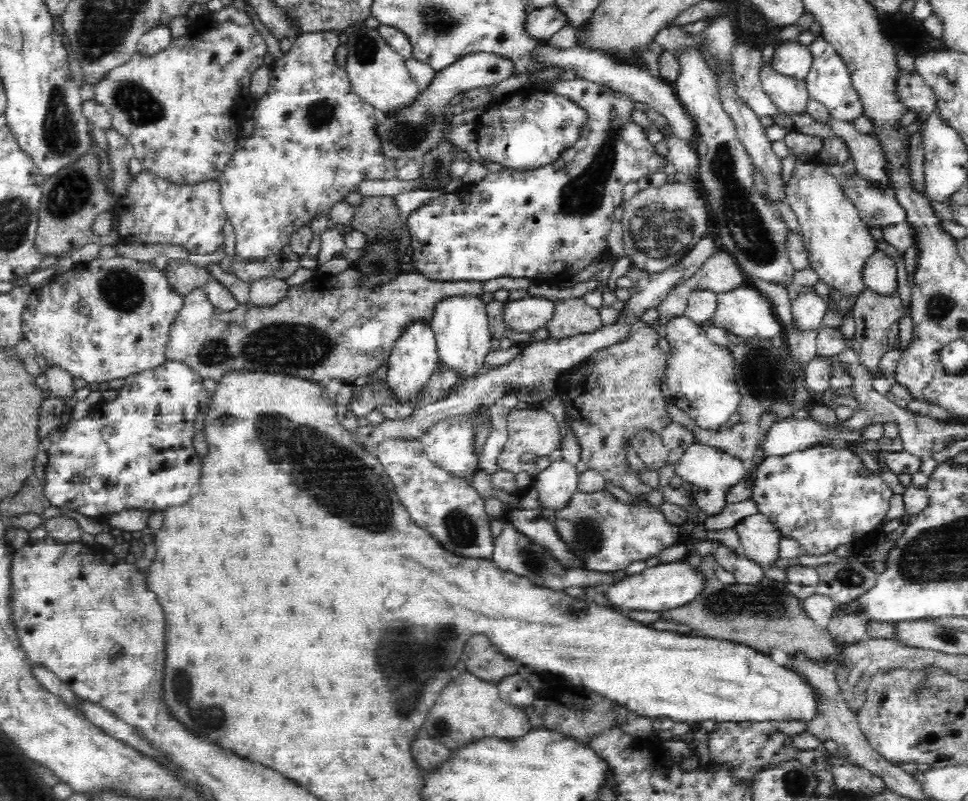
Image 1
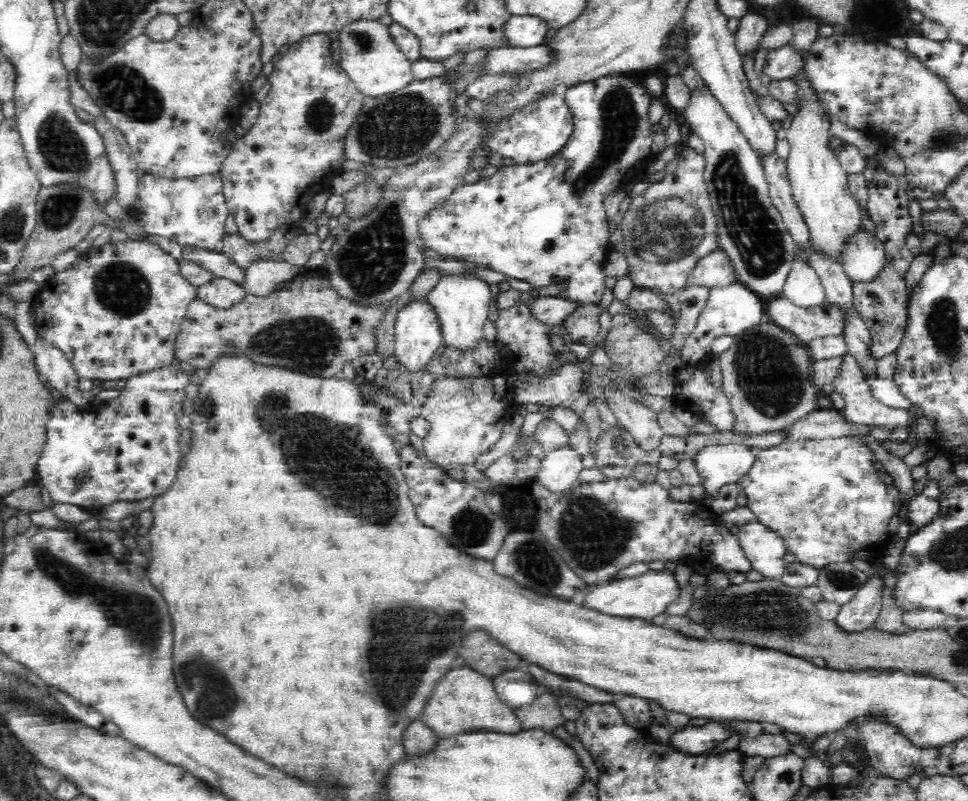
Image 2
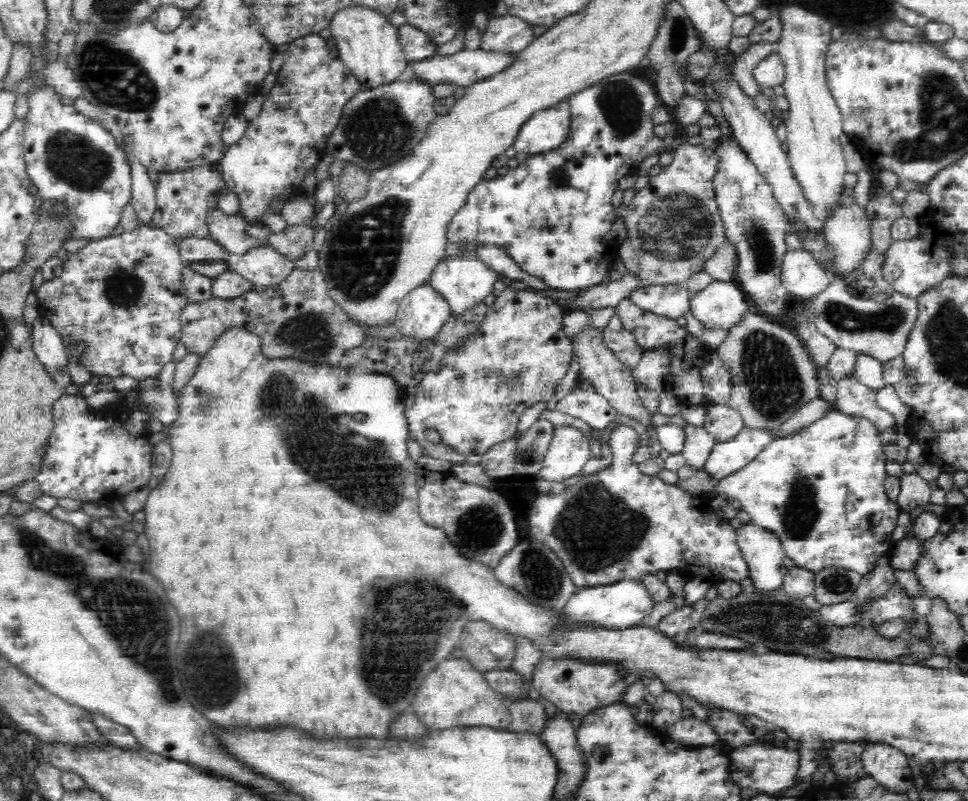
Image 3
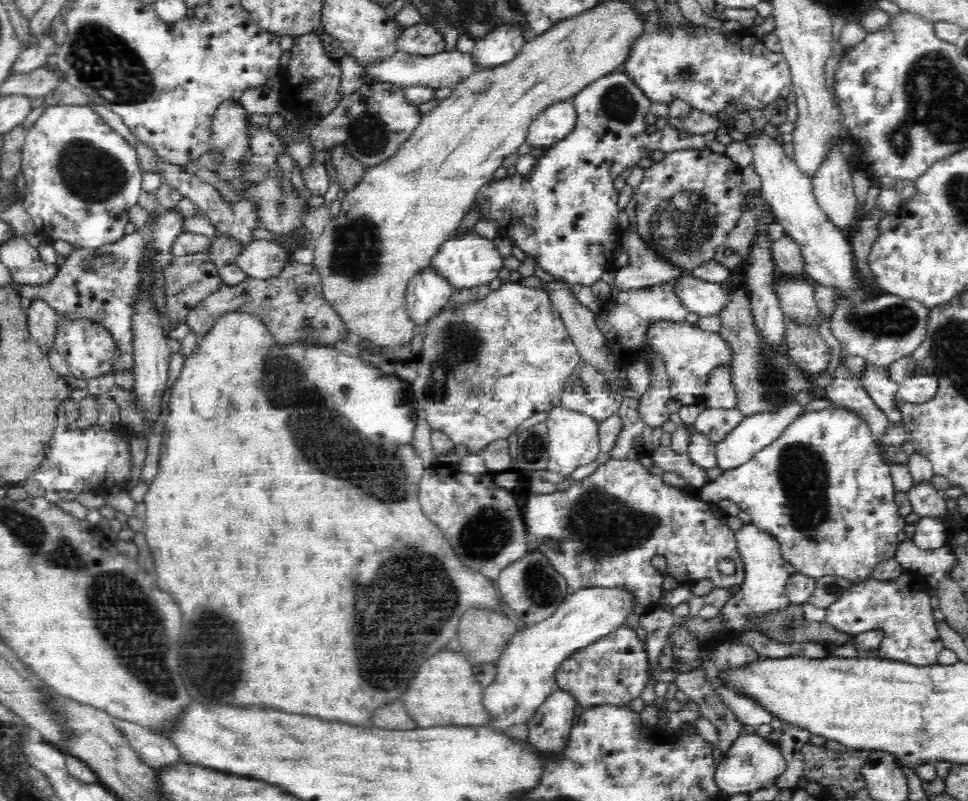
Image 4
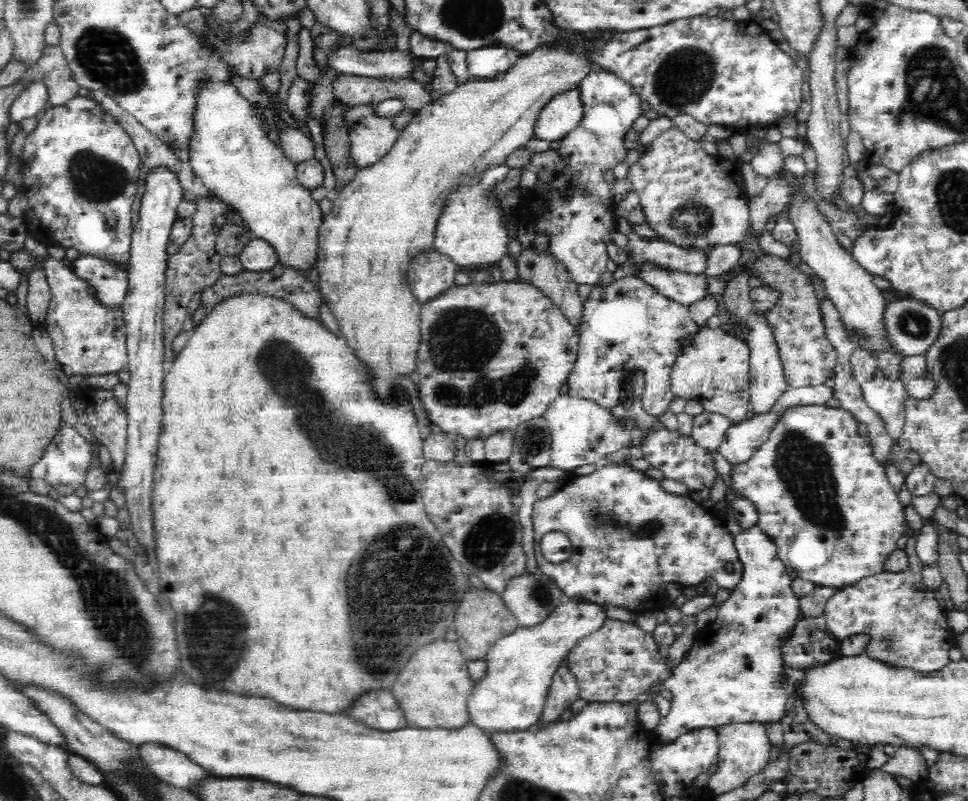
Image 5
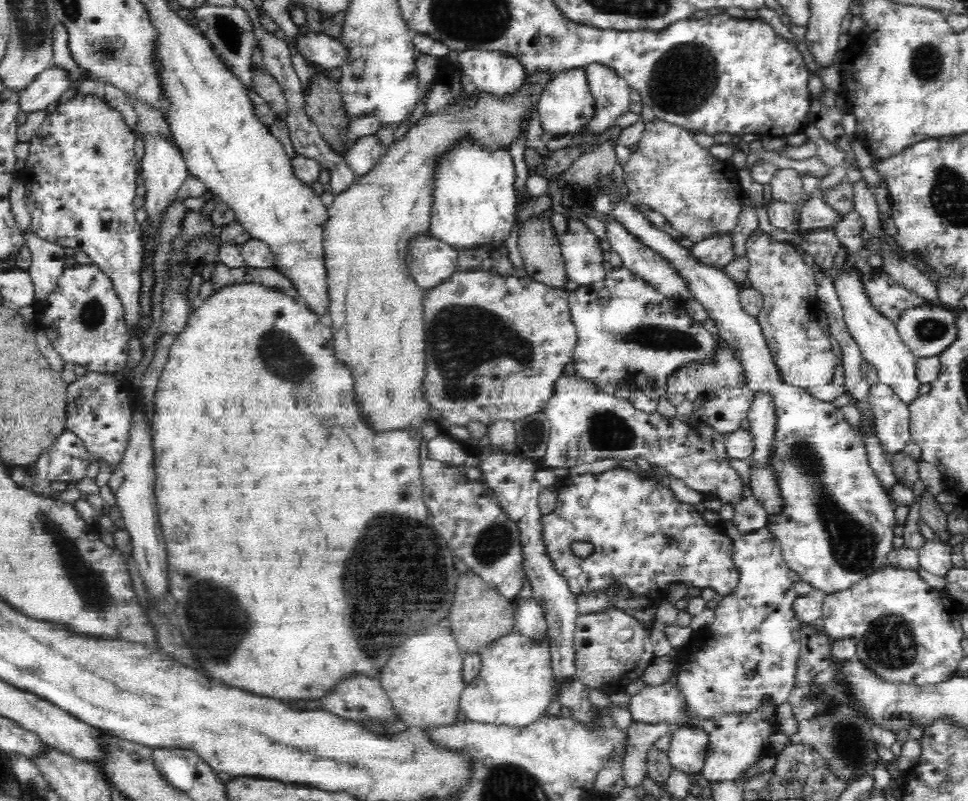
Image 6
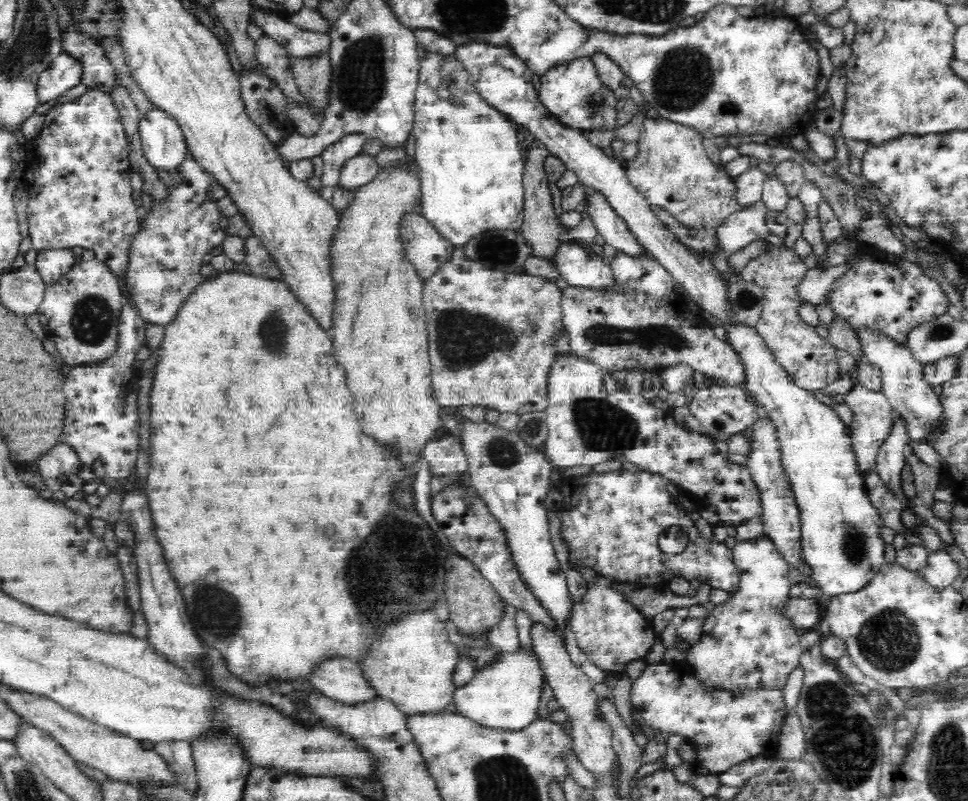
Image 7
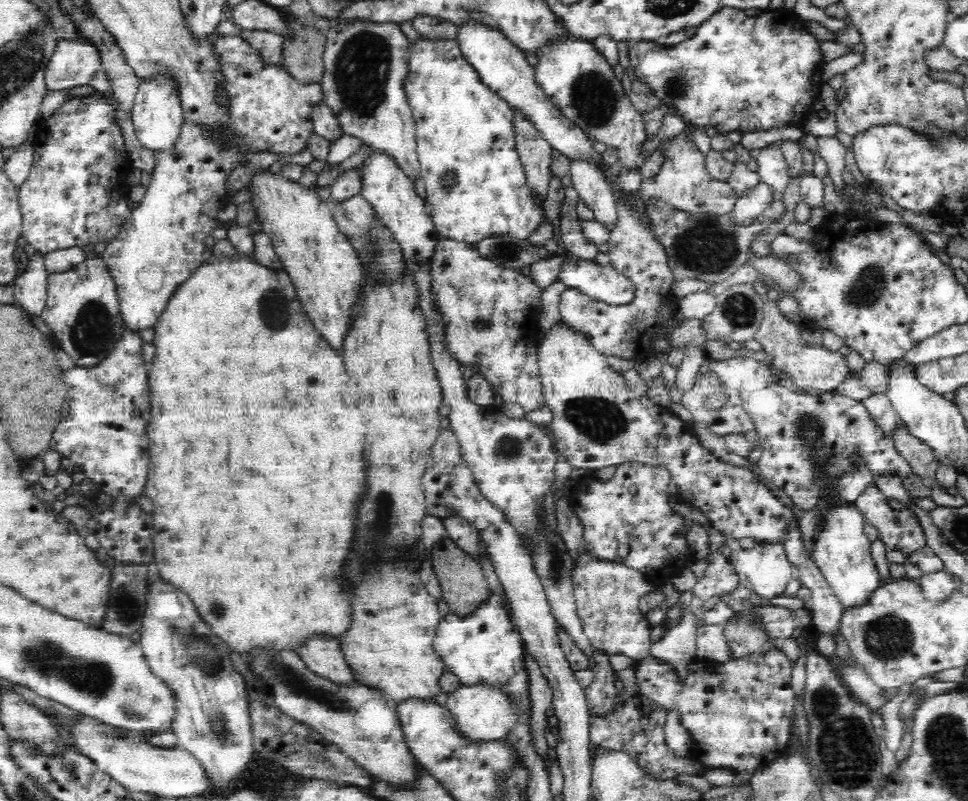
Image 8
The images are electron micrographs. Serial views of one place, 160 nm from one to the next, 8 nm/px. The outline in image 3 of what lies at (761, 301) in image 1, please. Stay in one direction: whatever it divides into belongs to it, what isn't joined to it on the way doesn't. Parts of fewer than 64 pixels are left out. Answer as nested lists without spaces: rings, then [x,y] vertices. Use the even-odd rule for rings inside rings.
[[[713,280],[690,296],[689,309],[706,329],[731,329],[751,304],[734,281]]]

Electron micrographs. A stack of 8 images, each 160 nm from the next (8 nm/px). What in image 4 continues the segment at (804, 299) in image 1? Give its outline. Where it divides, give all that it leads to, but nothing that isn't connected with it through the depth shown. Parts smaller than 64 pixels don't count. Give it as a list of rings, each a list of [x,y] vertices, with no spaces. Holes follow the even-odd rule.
[[[785,234],[782,238],[772,240],[771,256],[782,276],[802,275],[808,278],[803,272],[800,247],[788,235]]]

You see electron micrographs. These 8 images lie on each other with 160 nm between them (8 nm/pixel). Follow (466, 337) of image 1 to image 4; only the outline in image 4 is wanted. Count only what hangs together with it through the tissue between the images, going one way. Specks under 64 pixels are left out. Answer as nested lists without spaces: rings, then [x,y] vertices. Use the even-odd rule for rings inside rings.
[[[473,227],[464,232],[455,230],[446,240],[443,240],[442,244],[438,245],[431,263],[438,269],[438,273],[446,276],[454,288],[470,288],[493,281],[503,268],[504,261],[496,244],[488,238],[482,238]]]

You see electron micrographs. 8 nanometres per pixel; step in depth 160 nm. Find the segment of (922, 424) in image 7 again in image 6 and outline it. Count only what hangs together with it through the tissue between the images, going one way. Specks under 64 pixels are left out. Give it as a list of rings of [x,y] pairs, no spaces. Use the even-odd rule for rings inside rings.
[[[842,266],[839,274],[833,278],[834,288],[842,304],[848,332],[856,341],[865,360],[874,366],[879,382],[890,388],[904,404],[910,405],[920,396],[921,382],[916,375],[917,358],[903,343],[895,324],[883,318],[881,314],[875,312],[874,308],[870,307],[861,284],[859,284],[857,272],[858,269],[856,268],[846,271]]]

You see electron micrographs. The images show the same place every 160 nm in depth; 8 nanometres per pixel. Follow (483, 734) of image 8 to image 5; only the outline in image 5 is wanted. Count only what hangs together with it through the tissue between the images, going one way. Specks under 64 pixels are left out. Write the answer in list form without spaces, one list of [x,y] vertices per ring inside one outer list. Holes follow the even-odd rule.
[[[564,598],[540,624],[533,628],[519,626],[510,636],[496,640],[484,658],[486,674],[474,682],[467,696],[469,722],[485,732],[530,729],[542,716],[559,662],[567,656],[578,638],[596,632],[606,618],[603,607],[598,604]]]

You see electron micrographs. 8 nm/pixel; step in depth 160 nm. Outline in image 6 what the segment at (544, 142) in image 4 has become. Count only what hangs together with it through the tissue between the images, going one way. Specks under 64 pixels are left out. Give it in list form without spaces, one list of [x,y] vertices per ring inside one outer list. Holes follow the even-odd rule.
[[[571,68],[554,75],[554,78],[542,88],[536,107],[540,113],[543,132],[551,133],[556,138],[571,135],[589,125],[596,114],[596,100],[590,95],[585,68]]]

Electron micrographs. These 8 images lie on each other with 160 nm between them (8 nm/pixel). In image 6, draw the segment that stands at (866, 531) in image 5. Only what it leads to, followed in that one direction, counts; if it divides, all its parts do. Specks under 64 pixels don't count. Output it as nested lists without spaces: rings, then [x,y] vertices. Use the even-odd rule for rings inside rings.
[[[616,191],[615,197],[611,198],[610,206],[610,216],[622,223],[630,234],[636,236],[642,244],[651,248],[655,254],[659,254],[670,264],[672,270],[686,283],[692,299],[706,308],[708,318],[716,323],[717,338],[742,365],[745,386],[753,393],[767,394],[774,403],[776,434],[774,434],[772,465],[780,481],[785,508],[774,521],[769,521],[767,527],[778,538],[782,555],[791,571],[800,578],[800,581],[810,584],[813,589],[832,595],[835,592],[848,590],[860,580],[882,570],[887,565],[889,552],[893,550],[893,539],[898,529],[895,516],[898,505],[893,499],[886,497],[885,490],[869,467],[865,443],[858,429],[848,423],[840,408],[834,404],[822,402],[814,398],[806,389],[782,381],[759,322],[741,308],[740,288],[723,269],[698,260],[690,249],[681,246],[670,233],[656,227],[638,207],[638,202],[633,199],[632,194],[622,195]]]

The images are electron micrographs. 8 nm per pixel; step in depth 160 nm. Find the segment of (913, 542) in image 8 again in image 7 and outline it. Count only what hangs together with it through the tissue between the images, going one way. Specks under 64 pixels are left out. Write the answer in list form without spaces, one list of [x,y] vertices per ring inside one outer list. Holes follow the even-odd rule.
[[[875,468],[866,474],[866,478],[863,481],[865,482],[866,499],[876,509],[878,517],[882,520],[882,527],[894,530],[896,534],[904,532],[908,536],[910,533],[908,533],[901,520],[901,513],[904,510],[902,502],[889,493]]]

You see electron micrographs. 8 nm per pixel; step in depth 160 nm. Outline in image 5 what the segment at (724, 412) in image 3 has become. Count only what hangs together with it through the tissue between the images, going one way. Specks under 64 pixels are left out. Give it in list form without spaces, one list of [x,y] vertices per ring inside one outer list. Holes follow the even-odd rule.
[[[702,412],[694,417],[691,437],[702,448],[716,452],[730,425],[731,422],[720,414]]]

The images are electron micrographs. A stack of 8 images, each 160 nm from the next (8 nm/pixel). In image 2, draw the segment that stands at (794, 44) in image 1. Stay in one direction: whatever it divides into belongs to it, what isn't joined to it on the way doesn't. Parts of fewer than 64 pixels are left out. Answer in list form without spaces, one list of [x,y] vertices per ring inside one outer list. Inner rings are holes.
[[[790,44],[783,48],[768,52],[763,71],[766,76],[770,76],[772,81],[782,81],[791,79],[792,75],[802,70],[804,63],[800,55],[790,47]]]

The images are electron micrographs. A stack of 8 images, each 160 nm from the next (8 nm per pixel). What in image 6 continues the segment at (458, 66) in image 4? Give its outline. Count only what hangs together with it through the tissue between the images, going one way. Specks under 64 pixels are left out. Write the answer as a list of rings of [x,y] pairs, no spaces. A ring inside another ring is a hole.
[[[309,31],[296,36],[294,48],[307,63],[326,70],[336,69],[340,66],[347,54],[338,38],[320,32]]]

